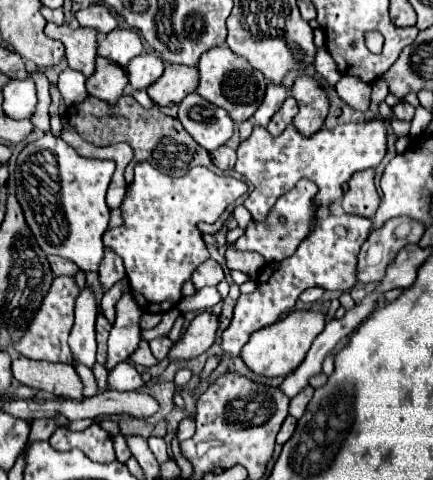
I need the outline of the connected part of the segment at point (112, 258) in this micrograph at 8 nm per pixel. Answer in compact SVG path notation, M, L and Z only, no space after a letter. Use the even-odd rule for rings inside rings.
M104 247L104 261L100 263L100 273L98 273L102 287L108 291L108 289L110 289L114 283L118 283L124 275L126 275L126 271L124 271L122 259L120 259L116 253L112 253L112 249Z

